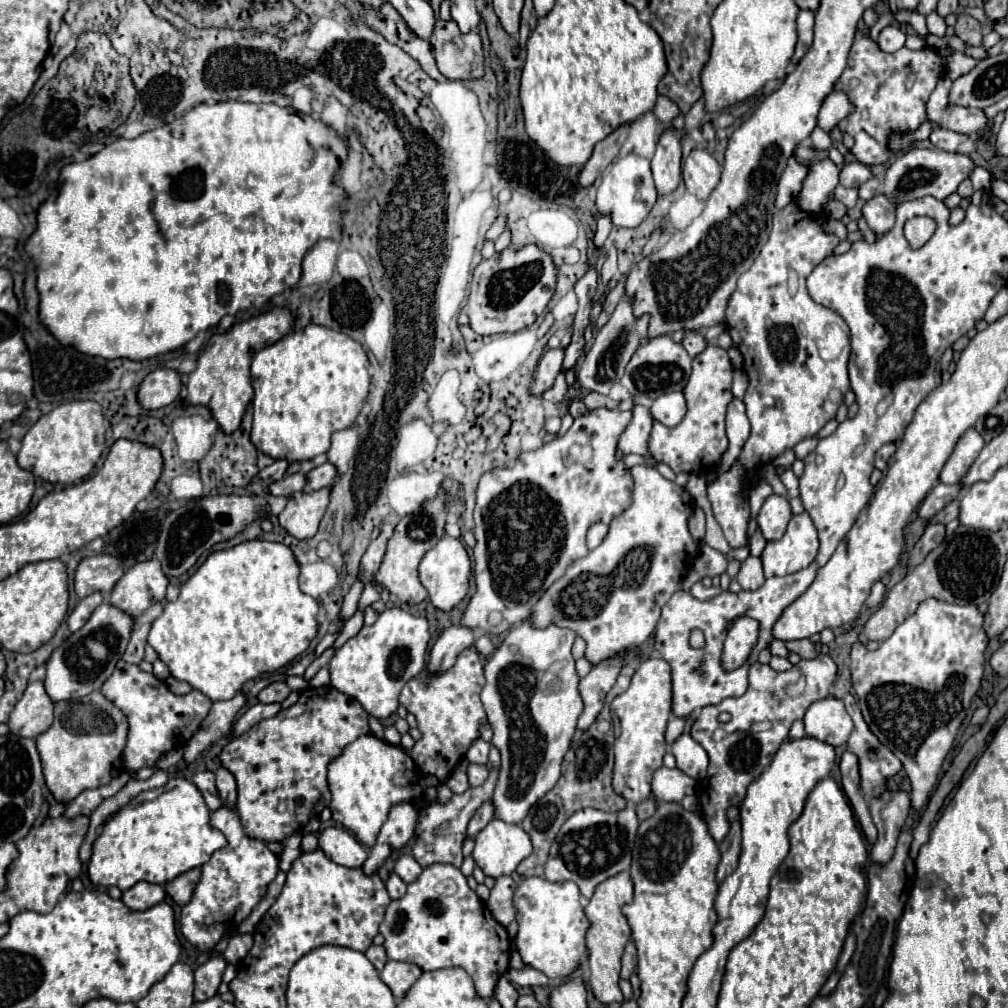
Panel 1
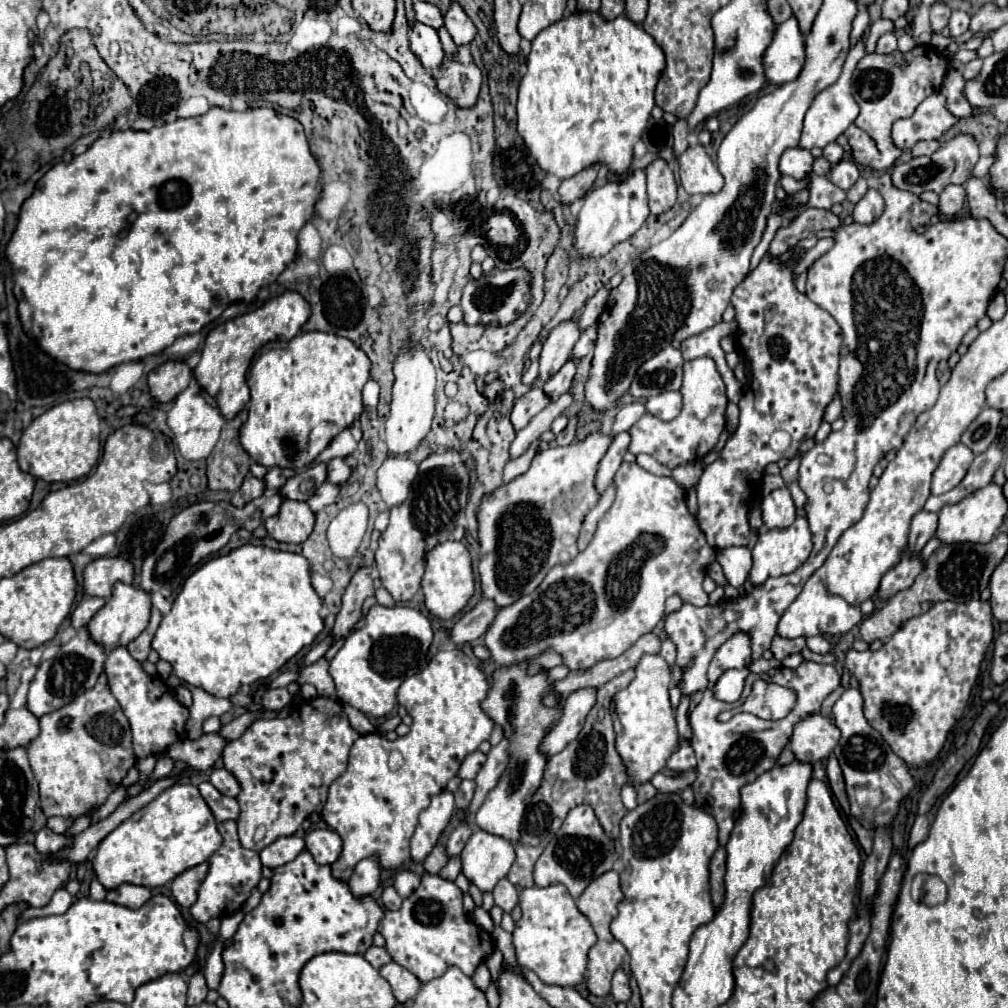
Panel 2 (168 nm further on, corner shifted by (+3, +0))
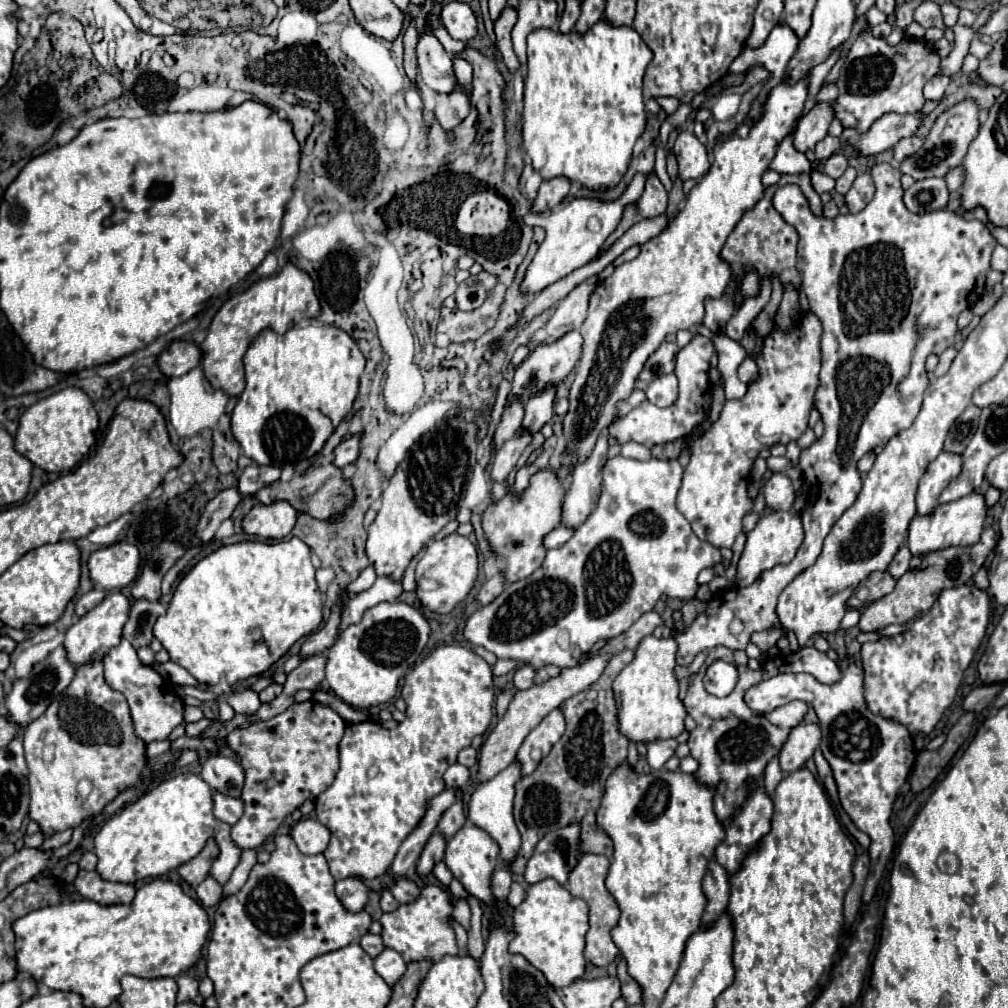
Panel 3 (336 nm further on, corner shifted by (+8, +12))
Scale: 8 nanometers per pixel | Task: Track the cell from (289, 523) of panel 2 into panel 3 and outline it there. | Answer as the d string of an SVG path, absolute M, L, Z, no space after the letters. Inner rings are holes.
M278 500L268 506L256 504L250 514L244 516L242 528L246 534L260 534L264 538L284 538L292 532L298 518L298 510L288 500Z

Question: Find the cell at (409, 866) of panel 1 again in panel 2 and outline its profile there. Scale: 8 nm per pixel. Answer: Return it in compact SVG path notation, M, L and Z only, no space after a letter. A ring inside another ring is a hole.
M399 872L397 874L397 878L395 878L395 890L397 890L397 894L401 894L401 898L407 898L407 896L411 896L415 890L417 890L417 886L419 886L419 876L417 874L413 874L413 872Z

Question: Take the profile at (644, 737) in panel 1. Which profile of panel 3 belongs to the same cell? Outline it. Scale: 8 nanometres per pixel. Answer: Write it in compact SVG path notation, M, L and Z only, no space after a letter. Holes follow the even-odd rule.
M646 636L638 648L634 660L618 674L618 678L613 682L613 692L618 711L618 722L620 722L620 732L636 744L650 744L656 740L668 740L668 738L678 738L680 732L684 730L684 718L686 718L686 708L678 698L678 680L674 676L674 666L676 666L676 642L674 638L654 638Z

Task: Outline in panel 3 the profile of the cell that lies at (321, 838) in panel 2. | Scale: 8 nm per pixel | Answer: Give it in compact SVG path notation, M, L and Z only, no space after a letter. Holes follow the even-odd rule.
M314 818L300 820L292 828L290 836L294 838L296 846L304 854L320 854L320 852L326 850L328 842L330 842L330 830L324 824L320 824L318 820L314 820Z

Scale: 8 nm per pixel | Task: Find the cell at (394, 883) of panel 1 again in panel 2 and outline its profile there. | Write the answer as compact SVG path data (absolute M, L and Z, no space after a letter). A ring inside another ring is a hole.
M389 886L389 888L385 888L385 892L383 892L383 904L385 904L385 908L387 910L399 910L401 908L401 896L395 892L395 888L393 886Z

